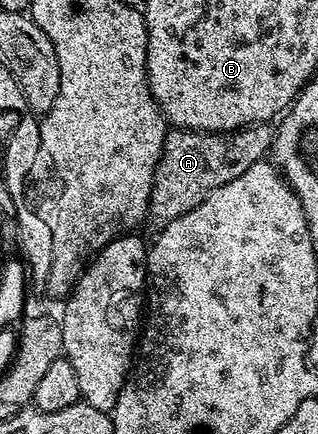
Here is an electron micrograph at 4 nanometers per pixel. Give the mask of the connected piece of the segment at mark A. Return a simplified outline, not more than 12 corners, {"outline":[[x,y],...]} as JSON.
{"outline":[[267,122],[168,131],[150,219],[189,214],[270,153]]}

